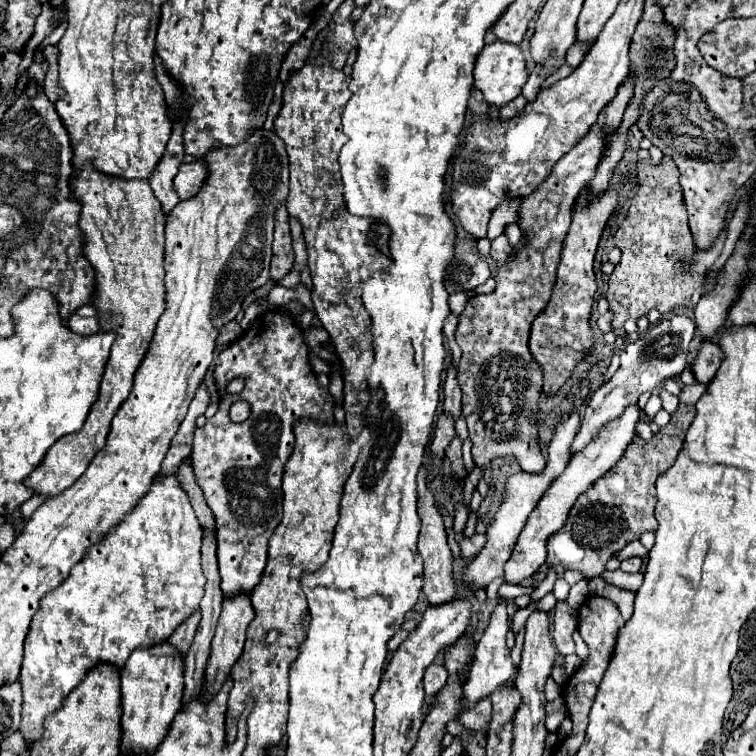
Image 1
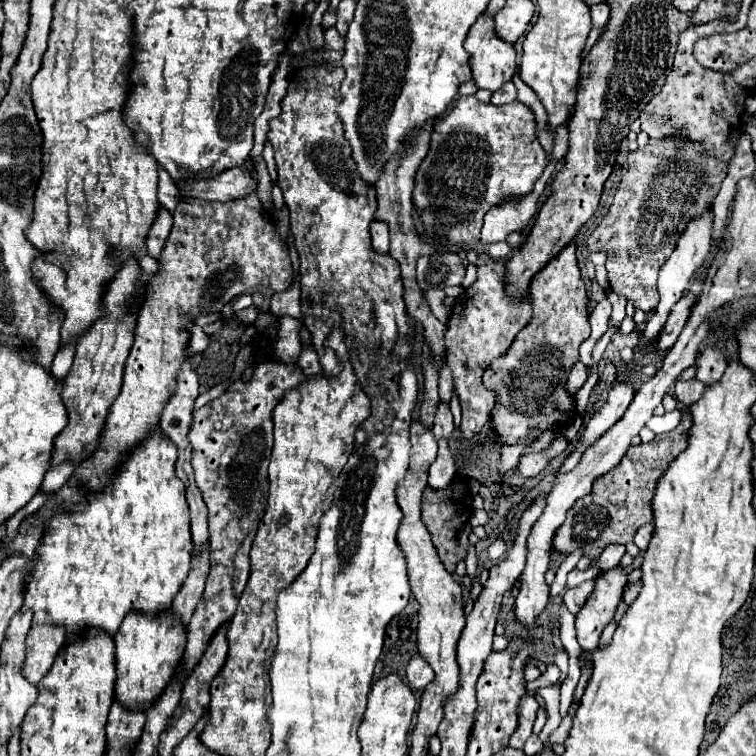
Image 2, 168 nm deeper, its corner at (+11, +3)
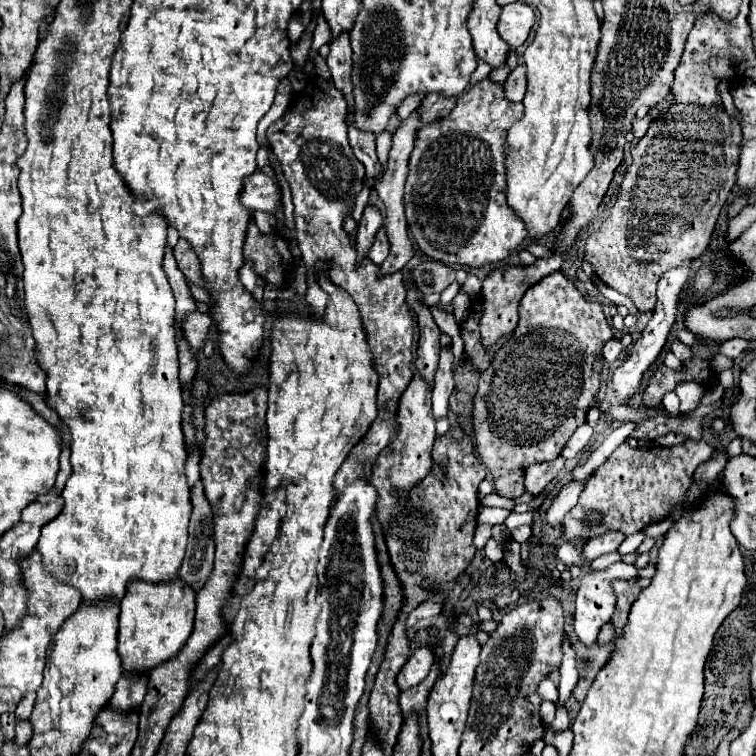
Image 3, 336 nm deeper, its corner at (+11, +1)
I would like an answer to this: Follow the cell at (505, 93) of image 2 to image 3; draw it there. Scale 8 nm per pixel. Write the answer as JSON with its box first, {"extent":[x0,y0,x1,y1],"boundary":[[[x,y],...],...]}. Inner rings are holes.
{"extent":[504,63,526,101],"boundary":[[[520,63],[504,83],[504,95],[512,101],[522,101],[526,93],[526,65]]]}

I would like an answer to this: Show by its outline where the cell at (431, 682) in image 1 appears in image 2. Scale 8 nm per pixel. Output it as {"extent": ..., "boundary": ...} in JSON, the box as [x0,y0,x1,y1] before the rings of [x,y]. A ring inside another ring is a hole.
{"extent":[406,655,434,689],"boundary":[[[416,655],[406,667],[406,679],[412,689],[424,689],[428,683],[434,681],[434,671],[420,655]]]}

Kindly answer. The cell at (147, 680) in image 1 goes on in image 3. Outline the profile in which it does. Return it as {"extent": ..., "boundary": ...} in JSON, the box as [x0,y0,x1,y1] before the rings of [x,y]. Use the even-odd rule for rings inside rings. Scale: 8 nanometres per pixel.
{"extent":[118,577,196,673],"boundary":[[[180,577],[166,583],[144,583],[142,579],[130,579],[126,595],[120,601],[118,631],[118,653],[122,657],[124,673],[148,673],[152,667],[176,657],[192,635],[194,607],[196,591],[188,587],[188,583],[184,583]]]}

